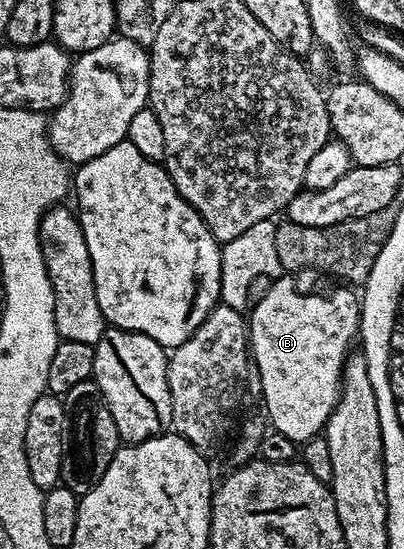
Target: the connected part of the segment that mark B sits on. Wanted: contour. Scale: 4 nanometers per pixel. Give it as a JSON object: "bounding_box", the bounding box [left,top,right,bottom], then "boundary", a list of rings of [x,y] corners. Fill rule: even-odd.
{"bounding_box":[247,277,361,445],"boundary":[[[277,277],[272,280],[273,283],[265,291],[265,296],[261,300],[252,304],[251,310],[247,315],[247,322],[249,325],[249,350],[251,352],[252,362],[255,364],[255,375],[261,378],[261,395],[265,398],[265,411],[269,414],[269,419],[273,422],[273,427],[285,439],[290,439],[296,445],[304,445],[309,439],[314,439],[316,435],[322,434],[325,429],[325,423],[329,420],[337,398],[341,392],[341,370],[345,368],[345,356],[350,354],[351,347],[349,342],[356,340],[359,335],[359,328],[361,326],[361,304],[359,302],[358,292],[350,289],[345,285],[337,285],[330,295],[304,295],[301,291],[296,291],[293,288],[293,283],[289,277]]]}

